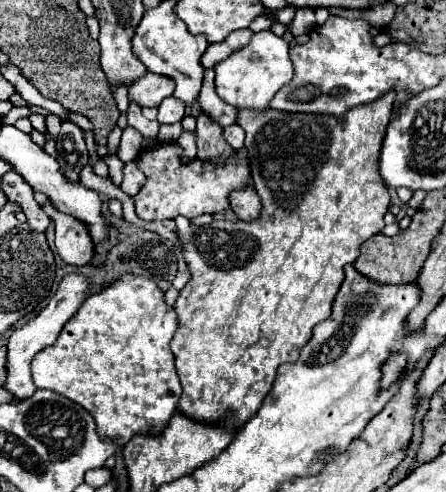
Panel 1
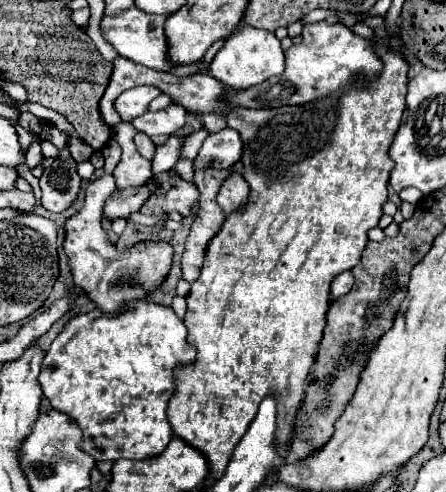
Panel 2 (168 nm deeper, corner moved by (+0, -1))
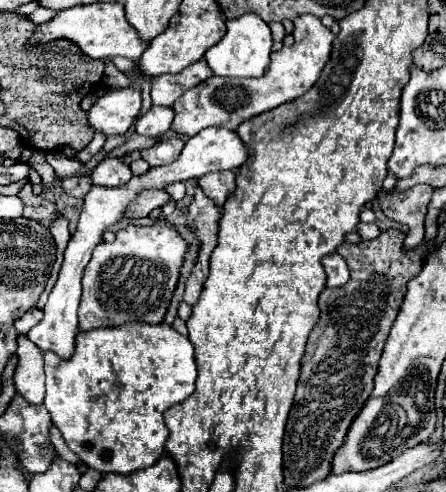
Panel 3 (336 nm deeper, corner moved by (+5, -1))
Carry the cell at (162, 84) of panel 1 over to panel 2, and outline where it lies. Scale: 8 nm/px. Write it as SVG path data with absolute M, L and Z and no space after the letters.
M137 86L137 88L131 88L125 94L121 94L115 100L115 108L121 114L121 120L129 122L131 118L145 114L147 108L149 108L149 104L151 104L151 100L155 100L159 94L161 94L159 88Z

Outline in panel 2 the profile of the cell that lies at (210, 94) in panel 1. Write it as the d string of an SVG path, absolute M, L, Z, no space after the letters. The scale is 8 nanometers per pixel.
M201 128L201 130L193 132L191 136L187 136L187 140L183 144L183 150L181 150L181 158L191 156L191 160L193 160L193 156L197 156L197 152L199 152L199 148L201 148L201 144L207 136L209 136L209 130L205 130L205 128Z

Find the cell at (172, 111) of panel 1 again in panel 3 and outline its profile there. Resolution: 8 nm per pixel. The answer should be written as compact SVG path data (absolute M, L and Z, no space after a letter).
M152 106L146 114L140 114L140 118L136 120L136 132L144 136L162 136L170 130L172 116L172 108Z

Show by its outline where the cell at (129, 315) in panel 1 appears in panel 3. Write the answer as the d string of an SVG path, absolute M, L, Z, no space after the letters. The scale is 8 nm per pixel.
M124 324L120 328L98 328L92 332L78 332L76 336L76 350L74 356L70 360L60 360L56 354L46 352L46 398L44 398L44 406L48 408L48 412L52 414L52 422L54 426L60 430L64 442L68 444L68 448L92 470L98 470L100 474L120 474L120 476L130 476L136 470L148 468L154 462L158 462L158 458L164 454L164 442L168 438L168 428L164 424L164 412L174 406L184 402L192 392L194 392L194 380L196 380L196 364L194 364L194 348L190 344L190 340L182 334L178 334L174 328L166 326L166 324Z

